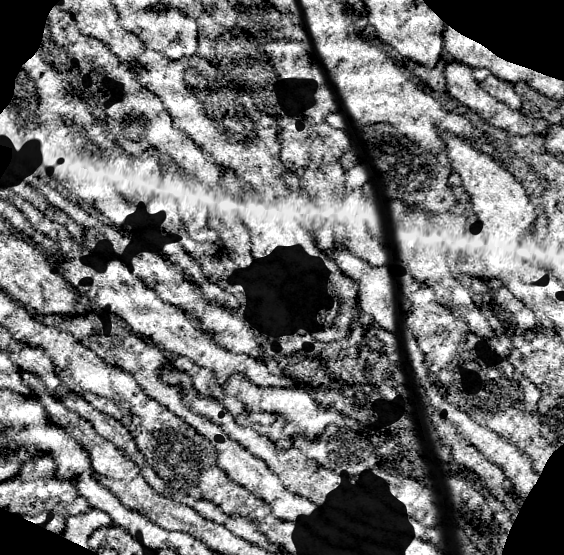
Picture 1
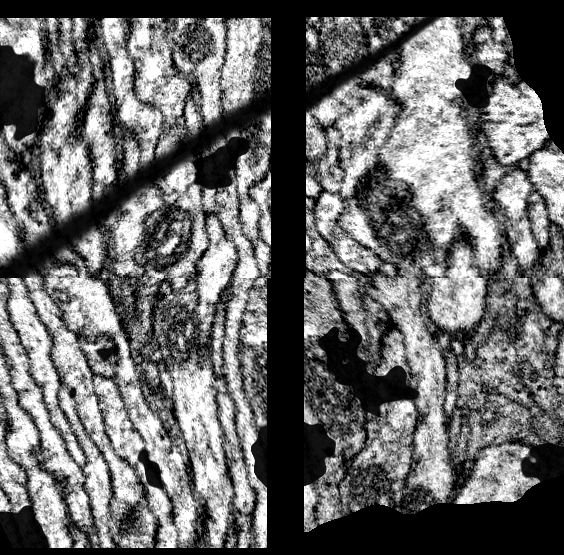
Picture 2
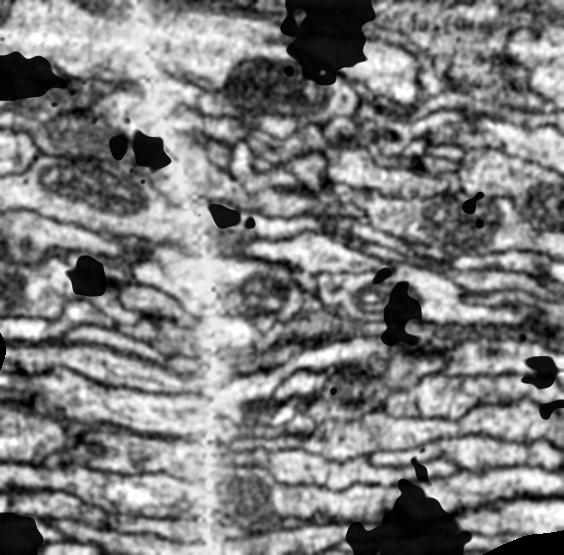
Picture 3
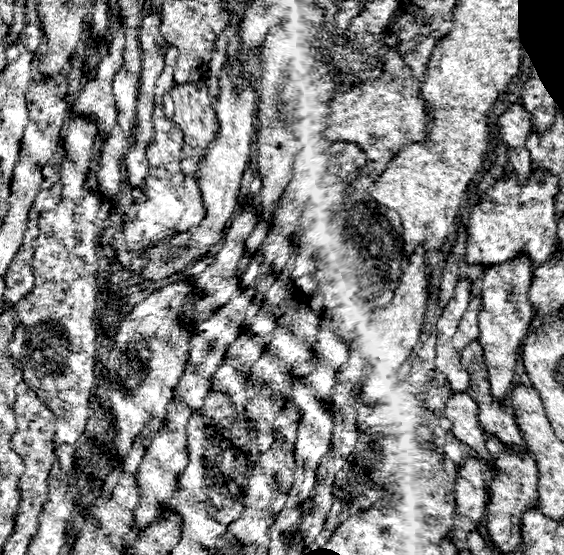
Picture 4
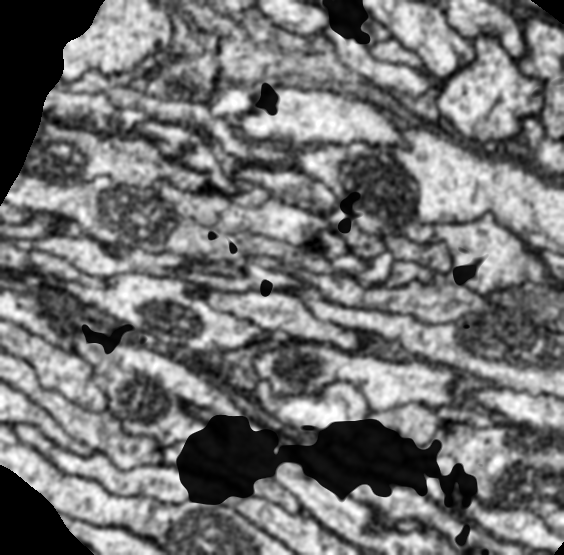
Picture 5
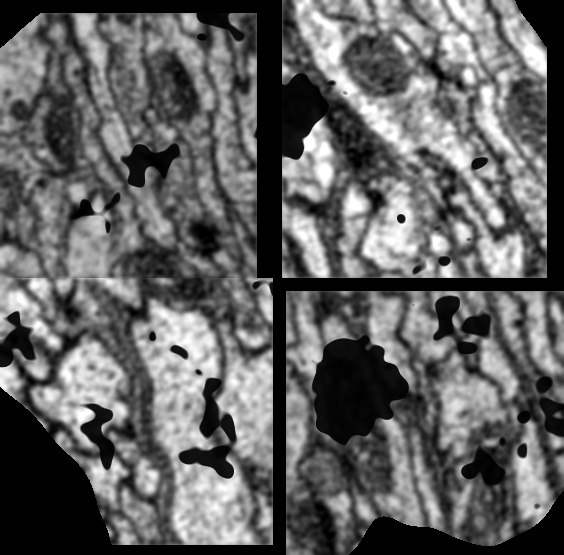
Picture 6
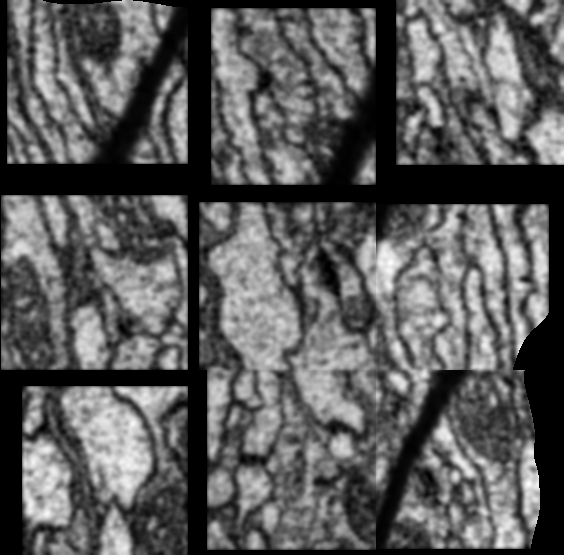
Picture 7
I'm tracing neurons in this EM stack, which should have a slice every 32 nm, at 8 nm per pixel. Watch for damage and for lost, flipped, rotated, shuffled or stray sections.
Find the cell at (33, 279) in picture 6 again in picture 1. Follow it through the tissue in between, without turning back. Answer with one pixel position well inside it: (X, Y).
(500, 88)

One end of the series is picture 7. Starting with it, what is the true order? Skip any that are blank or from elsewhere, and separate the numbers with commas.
7, 6, 4, 5, 3, 1, 2

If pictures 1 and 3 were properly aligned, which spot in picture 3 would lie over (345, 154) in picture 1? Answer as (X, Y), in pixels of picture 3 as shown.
(211, 150)

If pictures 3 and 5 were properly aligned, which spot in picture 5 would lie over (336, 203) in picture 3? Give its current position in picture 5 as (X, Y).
(282, 261)

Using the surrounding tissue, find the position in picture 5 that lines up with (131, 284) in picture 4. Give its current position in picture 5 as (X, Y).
(246, 371)

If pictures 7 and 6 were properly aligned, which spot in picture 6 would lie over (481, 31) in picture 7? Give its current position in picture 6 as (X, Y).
(334, 307)

